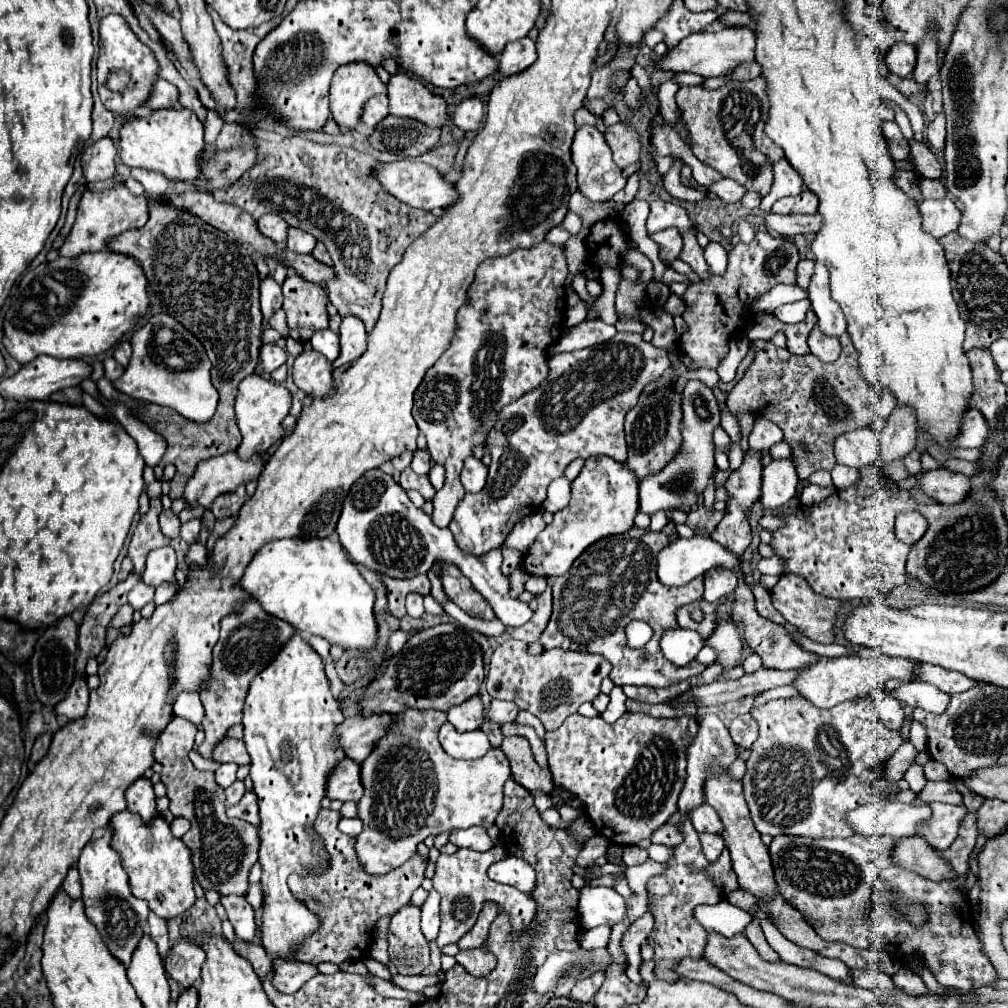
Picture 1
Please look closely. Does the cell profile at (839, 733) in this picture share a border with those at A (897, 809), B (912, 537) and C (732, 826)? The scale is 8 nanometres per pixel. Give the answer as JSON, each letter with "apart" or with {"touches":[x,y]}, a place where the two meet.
{"A":{"touches":[852,809]},"B":"apart","C":{"touches":[748,809]}}

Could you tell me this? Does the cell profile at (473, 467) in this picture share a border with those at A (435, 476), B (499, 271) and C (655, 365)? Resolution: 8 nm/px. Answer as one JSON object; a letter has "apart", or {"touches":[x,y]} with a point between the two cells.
{"A":"apart","B":{"touches":[460,473]},"C":{"touches":[483,486]}}

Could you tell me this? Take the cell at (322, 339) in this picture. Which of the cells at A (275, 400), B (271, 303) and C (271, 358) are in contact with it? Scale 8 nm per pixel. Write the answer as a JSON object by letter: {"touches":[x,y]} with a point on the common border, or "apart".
{"A":"apart","B":"apart","C":"apart"}

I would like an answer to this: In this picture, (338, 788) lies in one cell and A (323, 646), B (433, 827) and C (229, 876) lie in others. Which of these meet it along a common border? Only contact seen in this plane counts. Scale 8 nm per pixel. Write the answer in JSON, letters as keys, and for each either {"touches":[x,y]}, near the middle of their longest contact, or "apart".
{"A":"apart","B":{"touches":[360,782]},"C":"apart"}

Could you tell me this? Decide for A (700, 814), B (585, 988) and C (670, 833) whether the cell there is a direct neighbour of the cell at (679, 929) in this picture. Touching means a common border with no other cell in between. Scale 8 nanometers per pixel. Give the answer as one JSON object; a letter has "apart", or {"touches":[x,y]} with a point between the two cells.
{"A":{"touches":[693,826]},"B":"apart","C":{"touches":[681,835]}}

